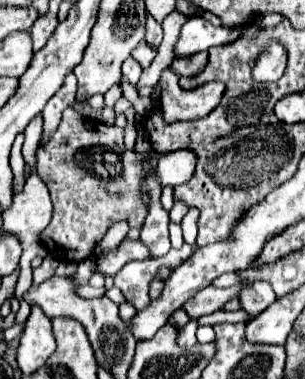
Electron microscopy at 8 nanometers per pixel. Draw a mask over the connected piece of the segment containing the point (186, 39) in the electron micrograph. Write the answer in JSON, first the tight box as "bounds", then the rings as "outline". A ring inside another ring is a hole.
{"bounds":[176,16,242,56],"outline":[[[192,16],[184,26],[176,42],[176,56],[190,56],[212,46],[223,45],[239,38],[242,28],[232,28],[232,33],[214,28],[202,16]]]}

